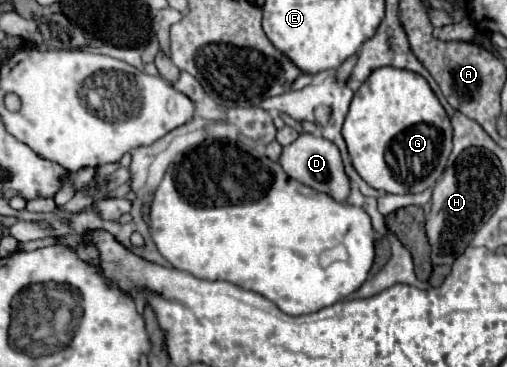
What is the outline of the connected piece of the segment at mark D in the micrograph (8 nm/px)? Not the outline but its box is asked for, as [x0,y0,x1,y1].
[278,132,350,202]

